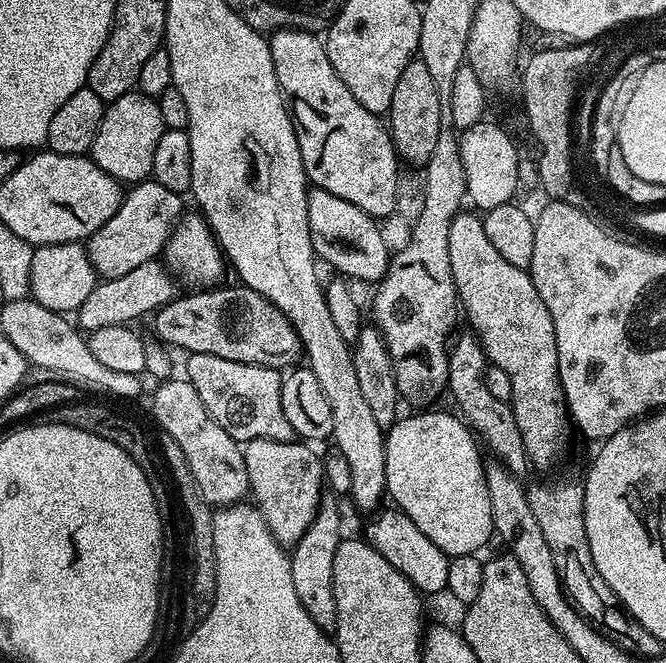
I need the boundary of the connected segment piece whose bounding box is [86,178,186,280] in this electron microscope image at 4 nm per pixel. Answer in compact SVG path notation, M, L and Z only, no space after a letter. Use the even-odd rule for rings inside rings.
M146 179L131 185L124 192L124 201L118 206L114 218L106 222L86 242L88 257L94 266L97 277L109 280L122 278L130 270L138 270L146 262L157 259L167 246L172 232L185 215L185 197L174 190L166 190L154 179Z

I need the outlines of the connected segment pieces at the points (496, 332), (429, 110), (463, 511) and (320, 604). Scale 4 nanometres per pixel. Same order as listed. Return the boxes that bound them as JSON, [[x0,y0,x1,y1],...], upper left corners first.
[[450,210,570,468],[386,58,442,164],[384,410,494,558],[290,498,342,634]]

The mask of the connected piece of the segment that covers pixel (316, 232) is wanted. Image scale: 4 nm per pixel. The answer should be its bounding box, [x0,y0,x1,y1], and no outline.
[307,187,392,284]

